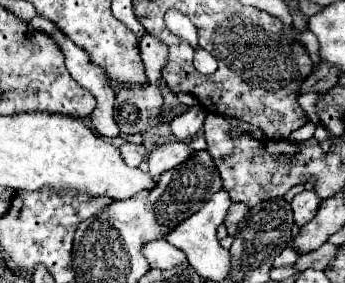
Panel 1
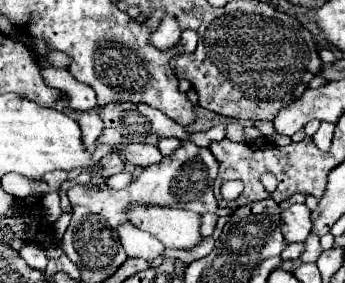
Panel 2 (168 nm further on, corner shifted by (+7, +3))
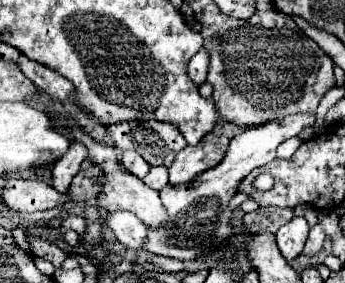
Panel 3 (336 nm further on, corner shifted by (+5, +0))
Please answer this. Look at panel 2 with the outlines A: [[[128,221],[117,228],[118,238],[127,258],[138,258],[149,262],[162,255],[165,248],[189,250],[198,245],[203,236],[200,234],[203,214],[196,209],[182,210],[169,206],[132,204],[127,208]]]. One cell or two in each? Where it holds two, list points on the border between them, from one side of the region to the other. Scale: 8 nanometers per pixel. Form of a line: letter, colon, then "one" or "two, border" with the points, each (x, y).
A: two, border (128, 220), (155, 236), (165, 247)

